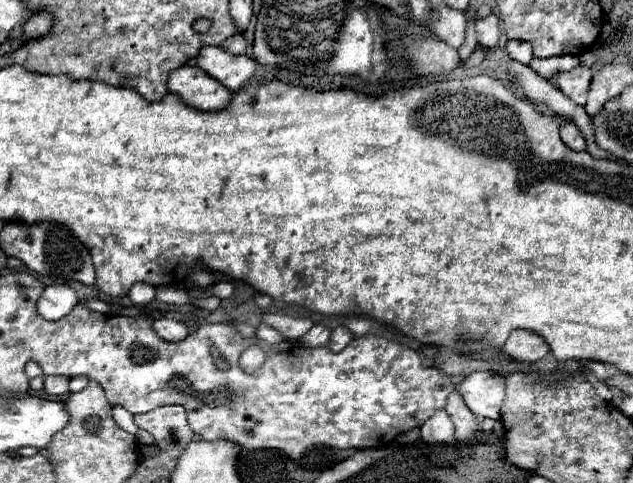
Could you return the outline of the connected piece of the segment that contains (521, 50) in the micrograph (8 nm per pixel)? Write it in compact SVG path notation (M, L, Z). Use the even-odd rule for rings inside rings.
M515 39L507 41L505 49L507 49L507 53L509 53L511 59L515 59L515 61L519 61L523 65L529 65L529 61L533 59L531 43L527 43L527 41L515 41Z

